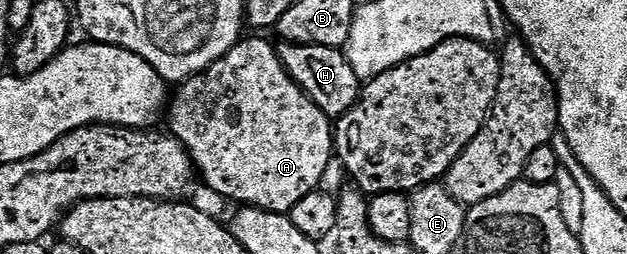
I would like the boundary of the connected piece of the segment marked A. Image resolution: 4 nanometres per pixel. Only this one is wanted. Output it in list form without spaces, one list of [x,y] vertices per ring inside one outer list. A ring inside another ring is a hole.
[[[262,36],[250,37],[254,38],[243,37],[220,60],[213,62],[208,69],[201,70],[199,74],[194,74],[186,79],[175,89],[178,90],[175,94],[173,91],[172,97],[168,102],[168,122],[170,118],[168,130],[169,133],[180,140],[180,144],[184,144],[184,148],[190,153],[190,158],[194,162],[194,169],[200,175],[201,181],[205,186],[220,192],[220,196],[224,196],[231,203],[238,202],[234,204],[255,206],[258,210],[270,210],[273,214],[289,215],[290,209],[300,200],[304,200],[304,196],[308,196],[323,185],[322,177],[325,176],[326,169],[330,166],[330,158],[332,162],[336,154],[334,130],[332,129],[331,119],[327,118],[325,112],[290,79],[288,72],[278,58],[275,43],[273,41],[271,43],[265,42],[262,39],[265,37]]]

